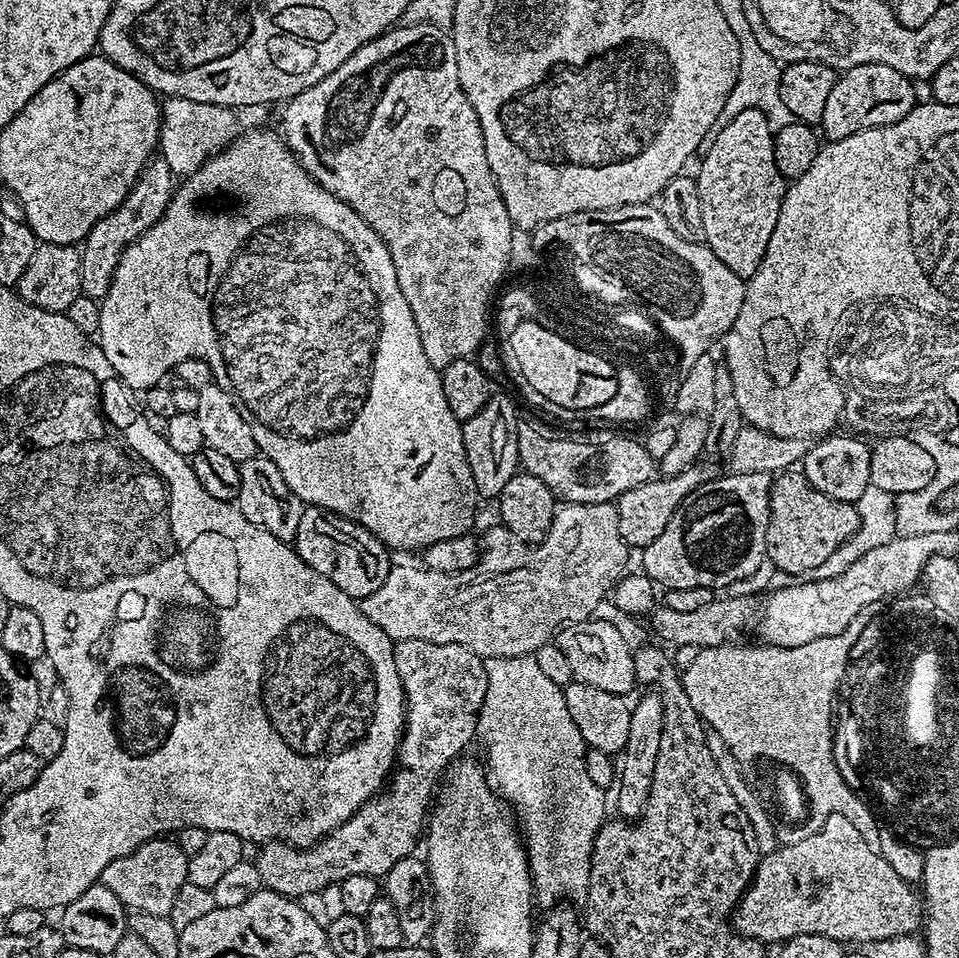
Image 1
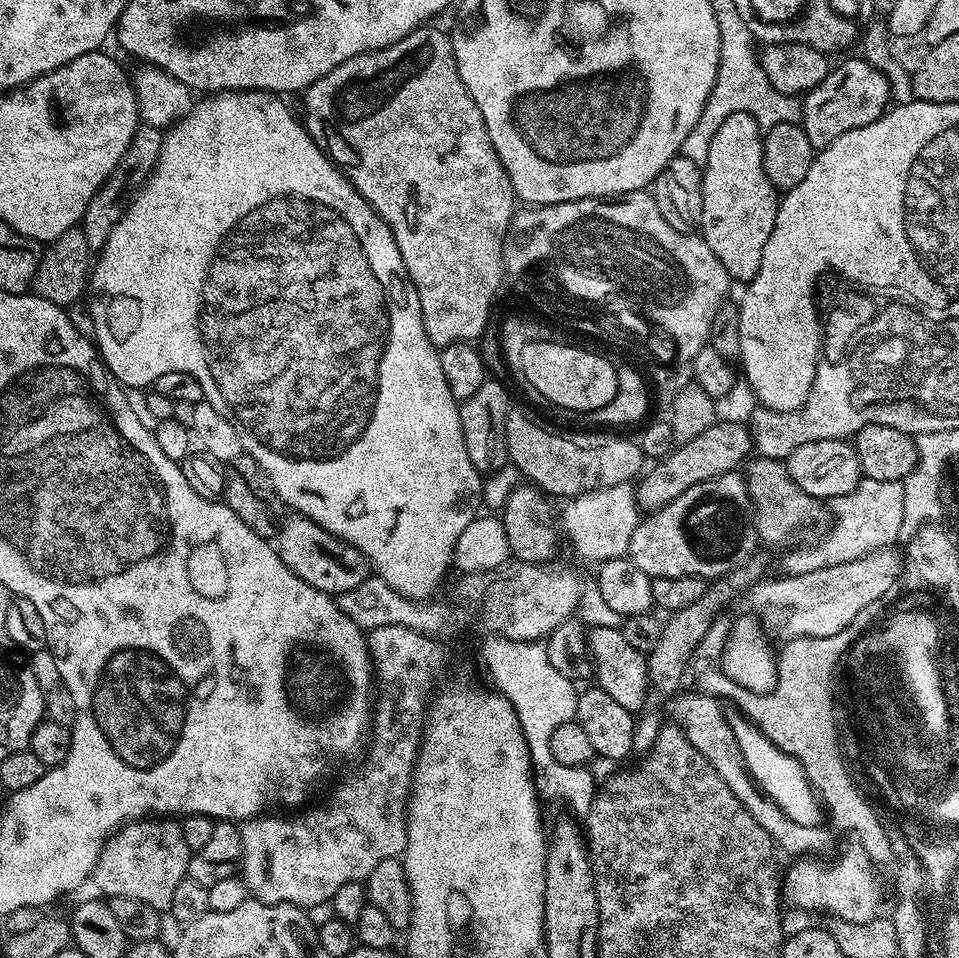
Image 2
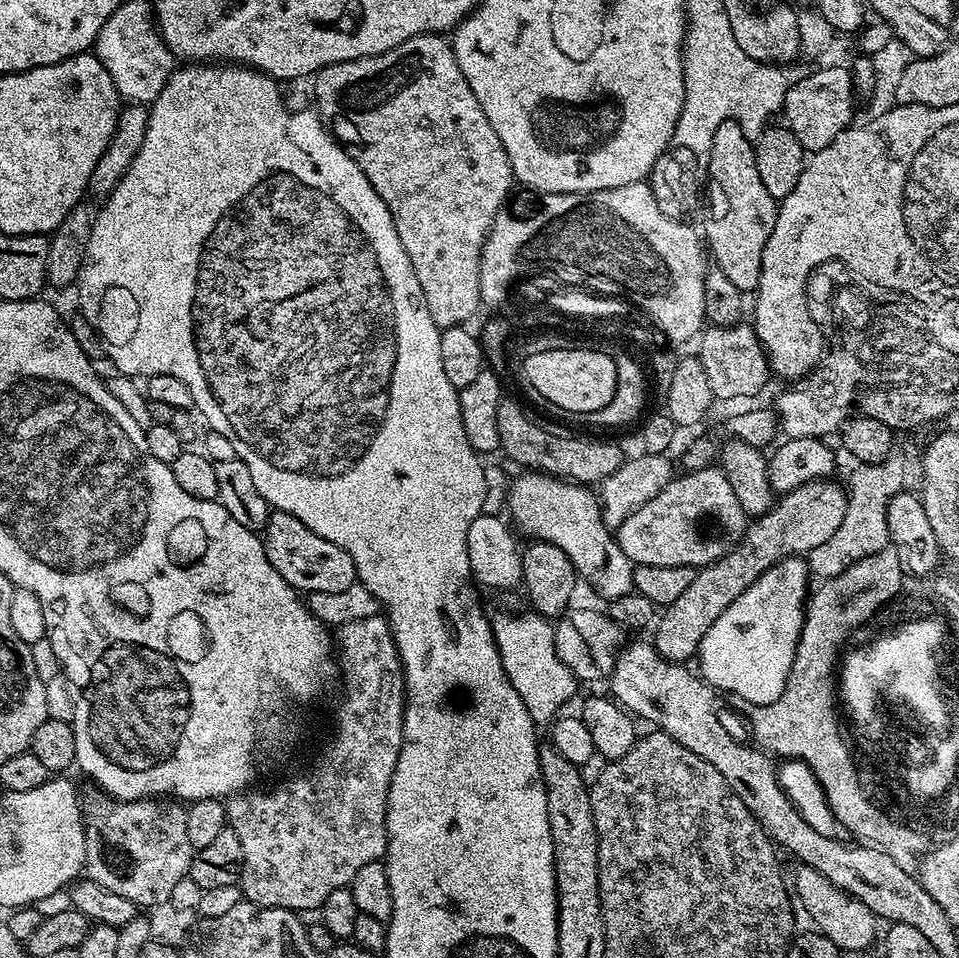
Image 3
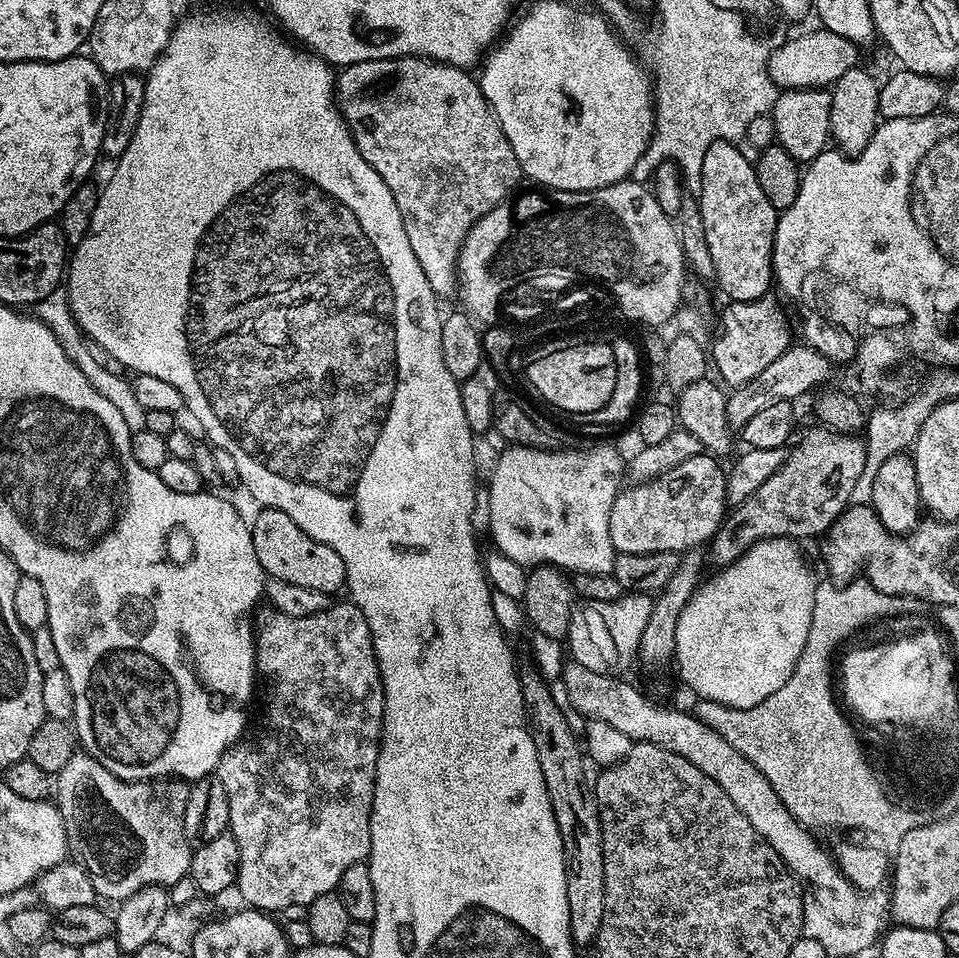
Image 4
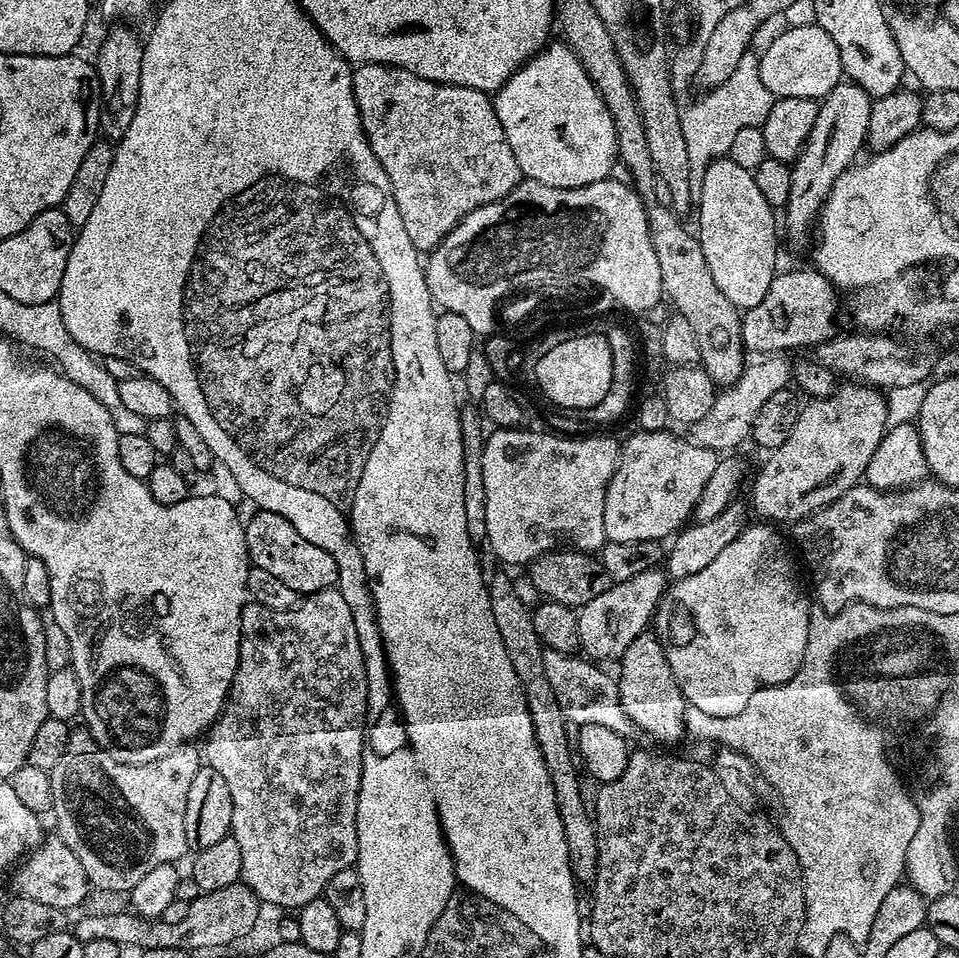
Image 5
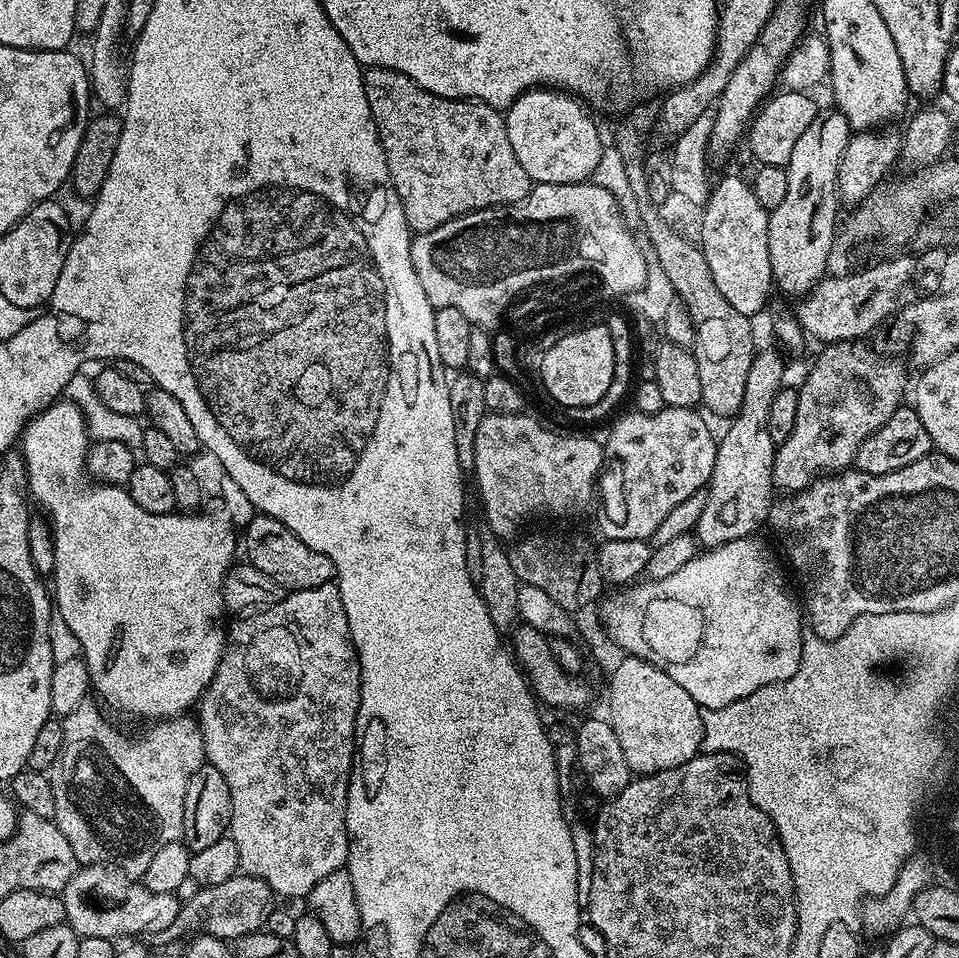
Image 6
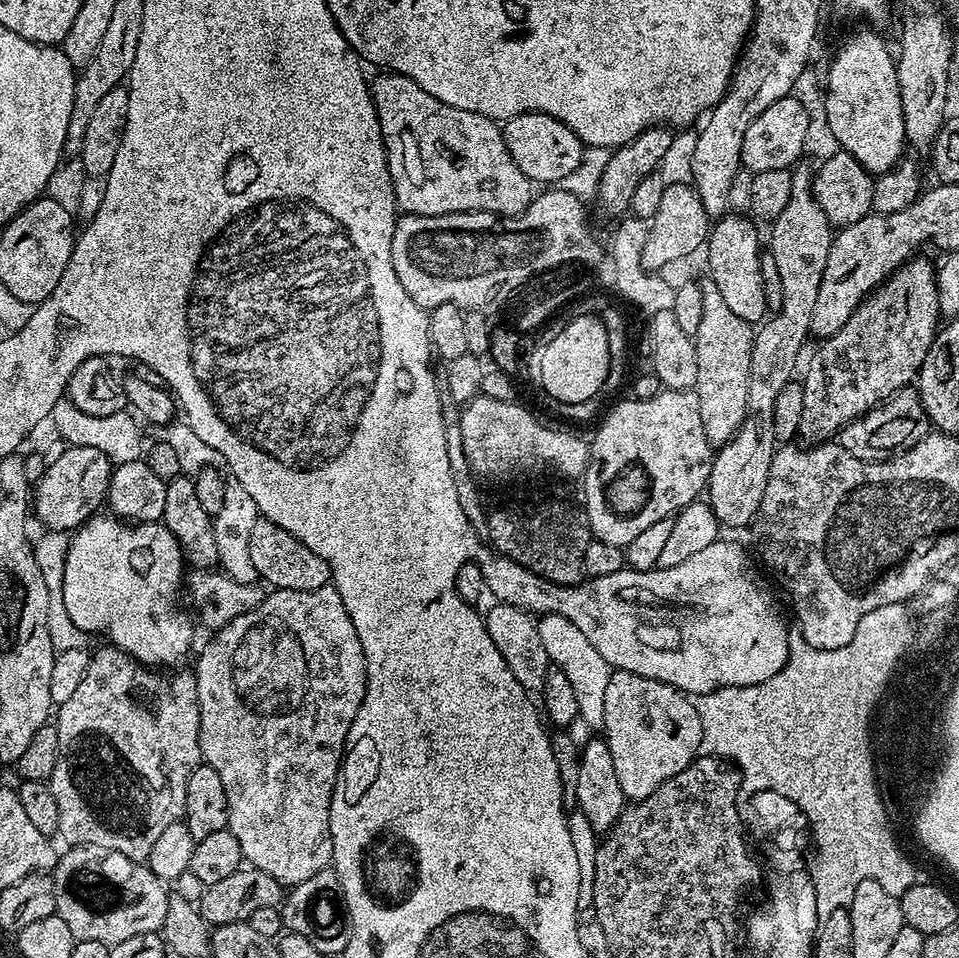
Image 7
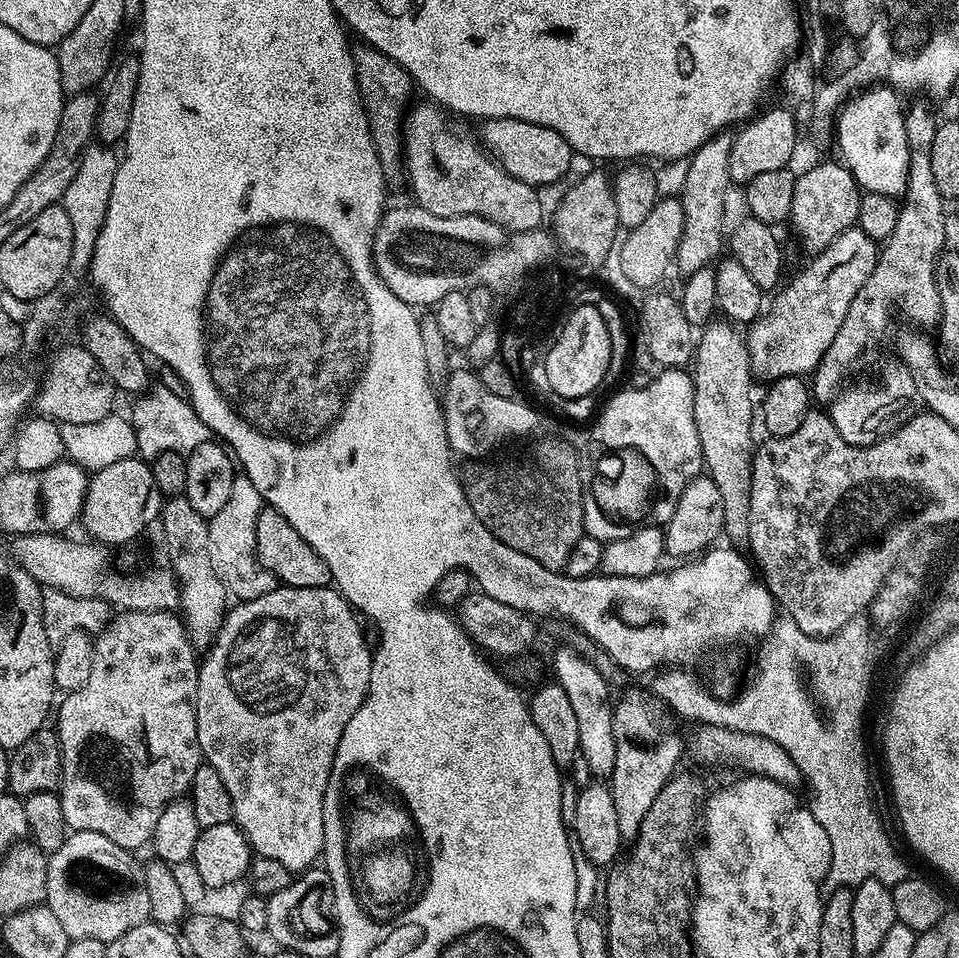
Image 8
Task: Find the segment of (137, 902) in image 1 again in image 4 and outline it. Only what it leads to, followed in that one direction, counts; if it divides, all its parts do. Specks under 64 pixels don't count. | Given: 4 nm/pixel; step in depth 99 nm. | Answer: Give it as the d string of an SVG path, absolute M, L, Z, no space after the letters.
M78 750L54 776L54 803L62 814L71 855L83 866L97 897L113 902L130 898L146 886L170 886L188 875L193 845L188 843L184 819L189 785L175 778L123 780L87 752Z

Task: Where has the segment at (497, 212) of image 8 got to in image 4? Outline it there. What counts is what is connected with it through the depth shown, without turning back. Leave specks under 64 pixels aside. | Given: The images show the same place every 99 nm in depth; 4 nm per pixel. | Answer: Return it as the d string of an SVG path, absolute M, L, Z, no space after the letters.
M395 56L346 64L336 76L336 102L362 158L390 186L390 194L394 194L404 219L406 238L410 238L414 258L418 258L430 290L438 298L455 297L456 260L466 234L522 180L518 158L514 158L514 150L510 150L510 142L482 94L477 77L471 71L427 60L425 56Z

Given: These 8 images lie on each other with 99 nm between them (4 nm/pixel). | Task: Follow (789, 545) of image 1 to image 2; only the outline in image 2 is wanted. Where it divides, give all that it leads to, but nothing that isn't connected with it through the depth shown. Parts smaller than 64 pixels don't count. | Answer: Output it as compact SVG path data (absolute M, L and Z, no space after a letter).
M756 458L747 465L747 468L748 496L752 500L752 518L756 525L756 539L761 545L788 544L803 528L829 523L829 509L821 501L806 494L806 490L802 490L802 486L798 486L798 482L790 478L787 463L783 459Z

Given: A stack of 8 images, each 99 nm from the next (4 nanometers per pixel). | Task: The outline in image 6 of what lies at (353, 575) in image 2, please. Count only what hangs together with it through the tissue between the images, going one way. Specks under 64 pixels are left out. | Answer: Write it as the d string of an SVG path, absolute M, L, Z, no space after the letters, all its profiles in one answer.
M263 514L253 516L250 523L243 525L242 548L243 551L244 548L248 551L247 563L262 570L262 574L270 574L270 578L274 578L274 582L278 582L280 587L288 592L320 588L323 584L333 583L336 575L334 562L330 562L330 558L326 558L326 554L318 554L318 550L310 550L310 546L306 546L306 542L302 542L302 538L298 538L298 534L294 534L286 525L278 522L278 518L270 518Z

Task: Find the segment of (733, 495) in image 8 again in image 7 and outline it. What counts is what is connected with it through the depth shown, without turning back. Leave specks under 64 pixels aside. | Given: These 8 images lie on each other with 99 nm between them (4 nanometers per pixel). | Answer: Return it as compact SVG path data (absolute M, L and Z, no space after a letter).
M710 278L701 279L699 285L702 290L702 323L698 325L698 334L694 338L698 354L698 382L694 391L698 410L702 410L702 430L706 430L709 444L721 446L734 438L746 418L754 328L732 313Z

